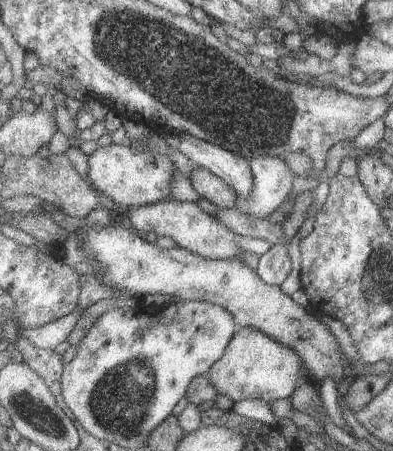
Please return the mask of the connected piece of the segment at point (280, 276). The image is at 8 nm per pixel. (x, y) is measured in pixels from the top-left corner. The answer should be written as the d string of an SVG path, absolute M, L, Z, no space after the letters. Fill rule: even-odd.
M279 244L270 246L265 254L258 256L258 259L259 262L254 272L267 285L279 286L291 271L287 248Z

